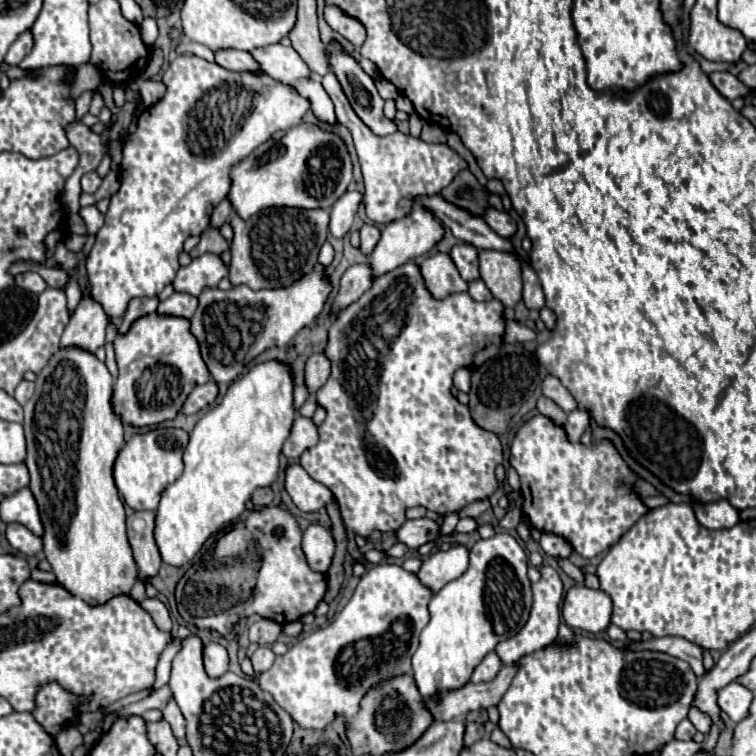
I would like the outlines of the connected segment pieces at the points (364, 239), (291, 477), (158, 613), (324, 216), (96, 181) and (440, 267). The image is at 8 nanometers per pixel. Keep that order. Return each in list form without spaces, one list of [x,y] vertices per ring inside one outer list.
[[[363,225],[361,227],[361,245],[359,245],[359,251],[369,255],[375,249],[379,239],[381,239],[381,233],[379,233],[379,229],[375,225]]]
[[[289,465],[285,469],[285,491],[301,511],[317,511],[333,499],[333,493],[313,481],[301,465]]]
[[[145,599],[141,603],[141,607],[153,617],[155,625],[161,631],[171,631],[171,617],[169,617],[169,611],[167,611],[167,607],[165,607],[163,601],[159,601],[159,599]]]
[[[269,207],[243,221],[233,213],[233,243],[231,243],[231,265],[229,281],[233,285],[247,285],[257,289],[287,287],[301,279],[317,263],[319,249],[327,239],[329,213],[323,209],[291,209],[291,207]]]
[[[87,173],[81,179],[81,187],[83,187],[85,193],[91,193],[93,195],[99,189],[99,185],[101,185],[101,179],[97,177],[97,173]]]
[[[435,253],[421,263],[421,275],[427,291],[435,299],[445,299],[453,293],[467,291],[467,283],[461,279],[453,259],[447,253]]]

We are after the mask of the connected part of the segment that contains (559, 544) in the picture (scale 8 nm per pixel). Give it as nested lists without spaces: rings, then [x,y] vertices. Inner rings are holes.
[[[543,533],[539,545],[541,545],[541,549],[543,549],[549,557],[567,559],[567,557],[571,555],[571,545],[569,545],[563,537],[553,535],[553,533]]]

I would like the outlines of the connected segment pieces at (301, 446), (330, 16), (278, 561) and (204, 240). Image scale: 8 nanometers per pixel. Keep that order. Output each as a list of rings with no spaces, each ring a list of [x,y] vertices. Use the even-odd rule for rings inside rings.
[[[297,417],[291,429],[289,439],[283,443],[283,455],[287,459],[295,459],[301,457],[301,453],[305,449],[309,449],[317,445],[319,441],[318,427],[313,425],[312,419],[307,417]]]
[[[327,5],[325,7],[325,19],[335,31],[339,31],[355,47],[363,45],[363,41],[365,41],[365,27],[361,25],[361,21],[357,21],[355,17],[345,17],[345,13],[341,13],[341,9],[337,9],[335,5]]]
[[[261,507],[249,513],[245,525],[255,535],[257,543],[261,545],[261,569],[257,575],[257,585],[253,595],[225,613],[185,619],[187,623],[199,629],[215,630],[221,635],[229,634],[241,618],[253,614],[273,619],[283,625],[283,623],[301,619],[305,613],[315,611],[317,603],[324,598],[327,591],[327,577],[323,573],[309,569],[305,555],[301,551],[303,531],[299,529],[295,517],[289,511],[281,507]]]
[[[209,227],[209,229],[205,229],[203,233],[201,233],[201,241],[199,241],[199,245],[191,251],[191,257],[199,257],[199,255],[203,255],[203,253],[223,253],[223,251],[227,251],[229,249],[229,245],[227,245],[227,241],[221,237],[221,233],[219,233],[219,229],[213,229],[213,227]]]

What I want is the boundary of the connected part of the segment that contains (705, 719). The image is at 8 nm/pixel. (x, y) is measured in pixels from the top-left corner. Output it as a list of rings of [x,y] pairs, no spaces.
[[[693,707],[691,711],[689,711],[689,721],[695,725],[695,729],[697,731],[701,731],[701,733],[709,733],[709,729],[711,729],[711,717],[707,715],[707,713],[703,713],[701,709],[697,709],[697,707]]]

